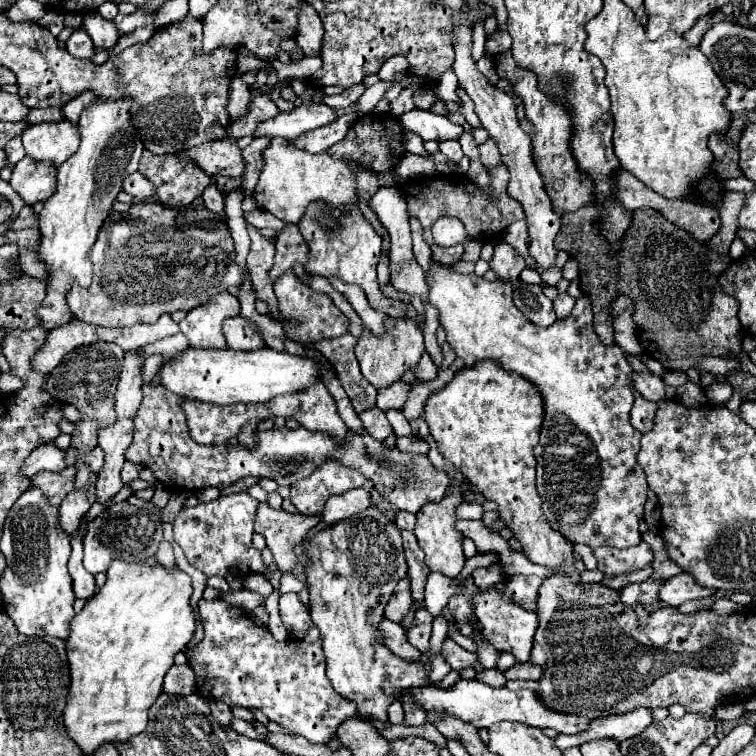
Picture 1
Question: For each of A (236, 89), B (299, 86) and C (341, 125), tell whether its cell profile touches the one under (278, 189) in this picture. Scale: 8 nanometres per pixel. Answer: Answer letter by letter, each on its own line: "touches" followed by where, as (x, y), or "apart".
A: apart
B: touches (281, 137)
C: touches (306, 149)

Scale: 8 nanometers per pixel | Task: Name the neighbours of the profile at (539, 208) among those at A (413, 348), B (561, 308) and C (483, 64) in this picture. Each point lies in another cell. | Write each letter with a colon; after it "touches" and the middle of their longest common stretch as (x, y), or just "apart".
A: apart
B: apart
C: touches (484, 74)

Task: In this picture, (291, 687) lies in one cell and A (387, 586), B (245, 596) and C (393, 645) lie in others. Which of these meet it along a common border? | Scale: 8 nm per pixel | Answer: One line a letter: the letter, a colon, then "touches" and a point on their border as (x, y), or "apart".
A: touches (330, 681)
B: touches (233, 605)
C: apart

